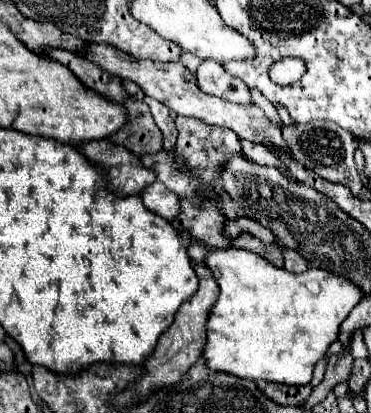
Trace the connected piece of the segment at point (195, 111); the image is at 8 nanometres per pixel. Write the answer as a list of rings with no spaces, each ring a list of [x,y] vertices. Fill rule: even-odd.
[[[97,43],[89,45],[89,53],[85,55],[85,59],[97,63],[101,69],[109,71],[111,75],[117,75],[121,79],[129,79],[129,81],[137,83],[145,95],[161,101],[163,105],[167,105],[177,115],[195,117],[199,121],[205,121],[207,125],[227,127],[227,129],[235,131],[235,135],[239,139],[247,139],[251,143],[273,147],[275,153],[291,155],[291,149],[287,149],[287,141],[283,141],[281,127],[271,123],[257,105],[235,105],[235,103],[229,103],[225,99],[205,95],[195,85],[195,75],[191,71],[187,71],[185,65],[181,65],[181,63],[159,63],[159,61],[151,61],[151,59],[137,61],[131,55],[123,53],[121,49],[115,49],[113,45],[97,45]]]

